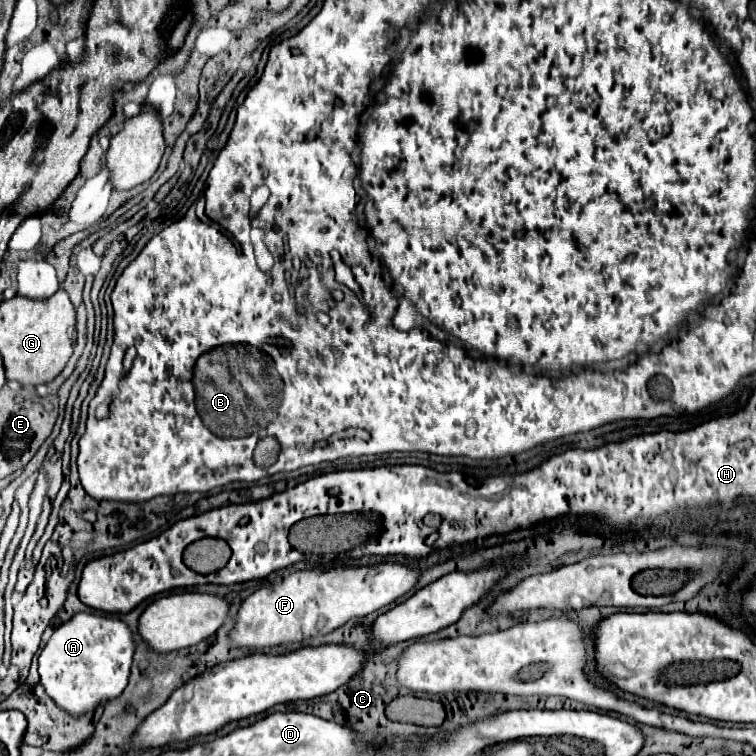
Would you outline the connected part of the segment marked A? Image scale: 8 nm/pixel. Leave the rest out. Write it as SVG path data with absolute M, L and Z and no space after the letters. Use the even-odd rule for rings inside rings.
M80 612L56 628L44 650L40 652L40 682L58 708L70 716L86 716L100 704L106 706L118 698L128 684L134 640L130 628L120 618L106 618Z

